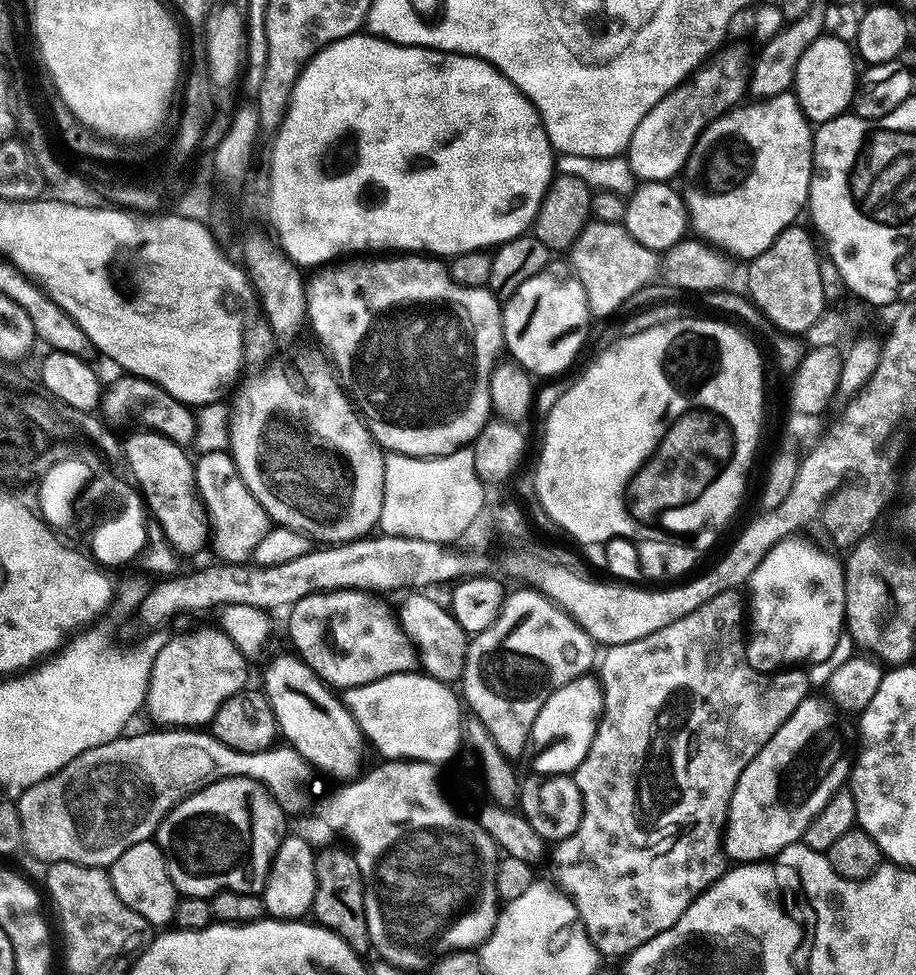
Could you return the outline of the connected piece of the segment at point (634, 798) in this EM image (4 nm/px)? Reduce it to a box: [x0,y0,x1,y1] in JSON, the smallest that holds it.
[552,591,810,958]

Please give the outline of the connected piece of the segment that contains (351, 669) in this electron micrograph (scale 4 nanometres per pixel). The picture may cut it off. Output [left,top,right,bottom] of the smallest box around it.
[287,591,378,689]

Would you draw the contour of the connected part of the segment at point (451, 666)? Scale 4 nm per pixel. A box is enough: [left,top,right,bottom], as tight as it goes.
[398,591,469,681]

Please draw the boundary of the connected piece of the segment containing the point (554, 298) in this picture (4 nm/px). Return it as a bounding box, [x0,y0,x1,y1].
[503,270,588,378]

